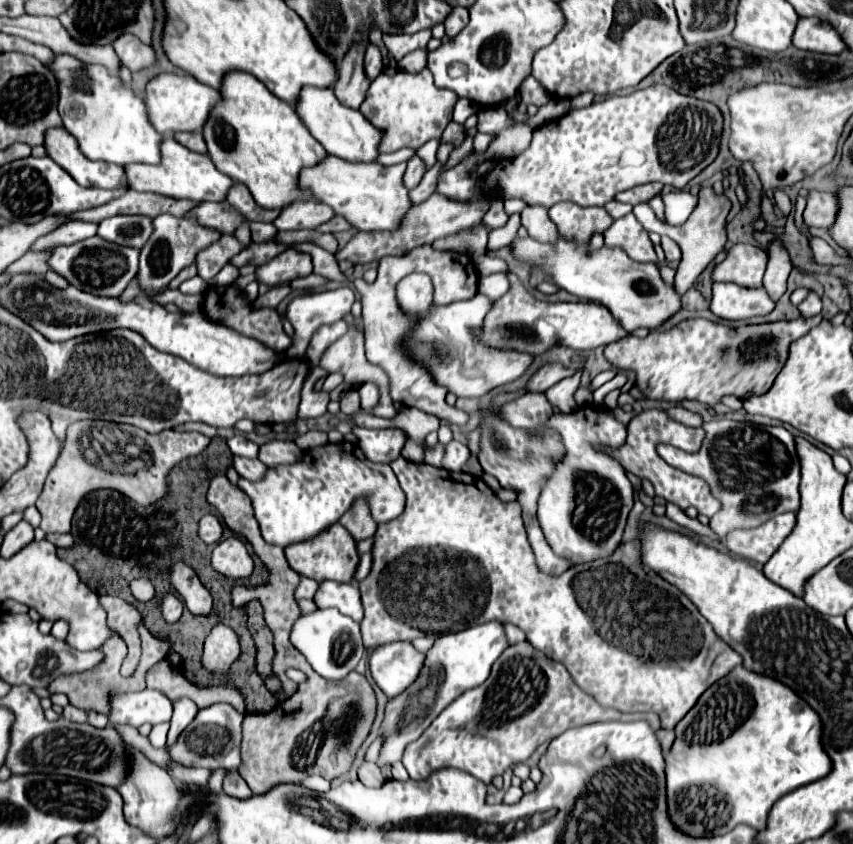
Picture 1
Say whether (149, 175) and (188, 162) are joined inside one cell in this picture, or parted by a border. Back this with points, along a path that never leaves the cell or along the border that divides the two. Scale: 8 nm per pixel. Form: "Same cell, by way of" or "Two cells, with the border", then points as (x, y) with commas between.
Same cell, by way of (161, 178)

